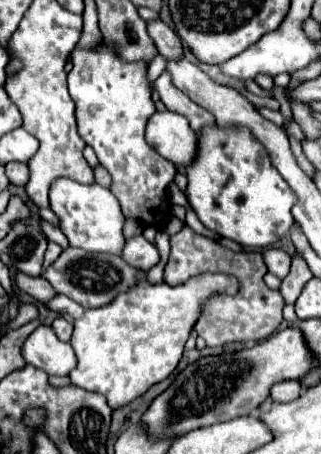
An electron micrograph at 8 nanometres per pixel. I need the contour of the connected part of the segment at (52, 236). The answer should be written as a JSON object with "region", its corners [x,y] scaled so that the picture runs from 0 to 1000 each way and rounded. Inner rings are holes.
{"region":[[[131,485],[131,511],[143,515],[143,524],[150,524],[156,533],[174,533],[193,551],[206,551],[206,546],[212,546],[206,520],[193,515],[193,507],[187,507],[187,502],[174,502],[174,498],[162,498],[162,493],[150,493],[150,489],[137,489],[137,485]]]}

